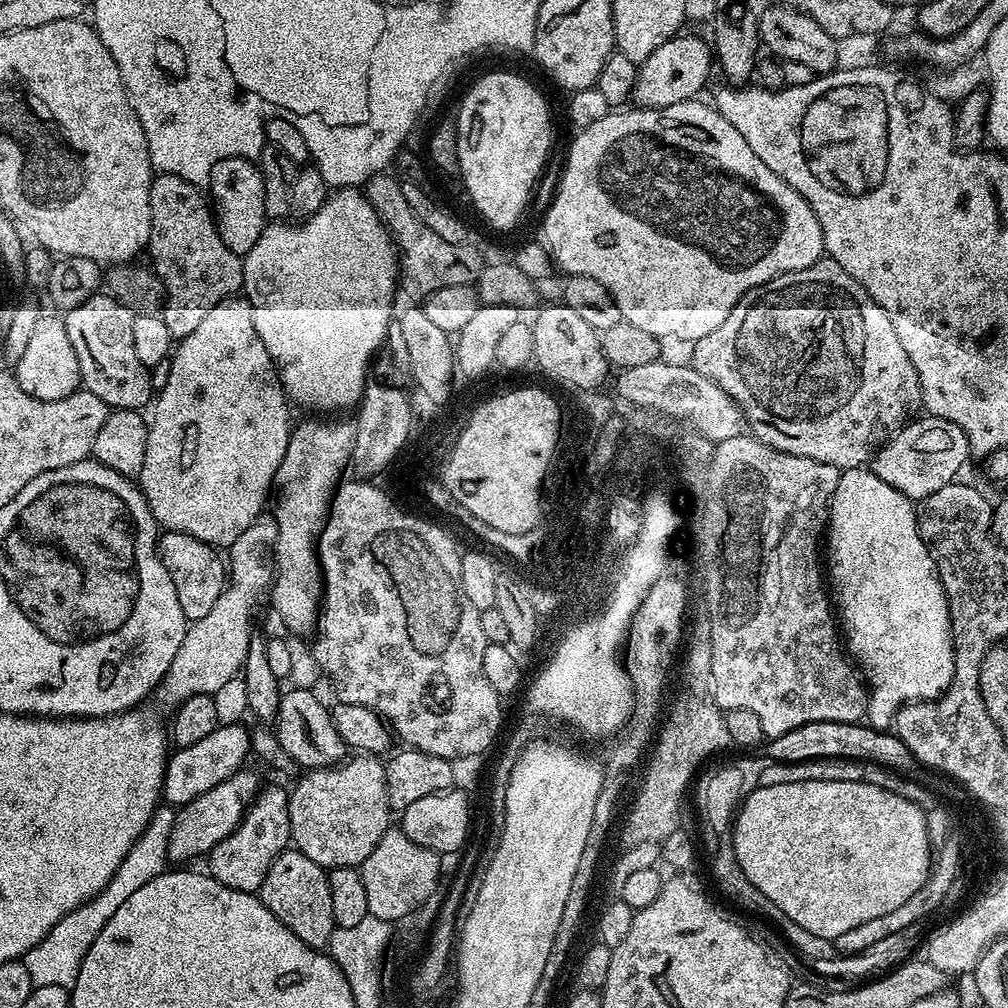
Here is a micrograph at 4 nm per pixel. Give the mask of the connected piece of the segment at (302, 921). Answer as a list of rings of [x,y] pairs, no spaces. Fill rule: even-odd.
[[[295,850],[279,852],[266,870],[266,878],[262,882],[258,893],[260,900],[302,942],[306,942],[310,948],[327,949],[328,939],[337,928],[334,922],[334,910],[330,903],[330,882],[328,872],[318,862],[310,862],[306,854]]]

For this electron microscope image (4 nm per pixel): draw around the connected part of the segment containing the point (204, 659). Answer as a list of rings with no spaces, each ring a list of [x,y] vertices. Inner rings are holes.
[[[257,519],[256,523],[242,530],[227,549],[224,593],[216,599],[206,618],[198,618],[188,625],[182,646],[178,646],[178,654],[174,654],[174,662],[170,662],[170,670],[162,681],[164,696],[172,706],[192,695],[211,696],[219,687],[241,675],[250,638],[254,635],[252,607],[274,580],[274,564],[270,557],[276,543],[276,525],[271,519],[264,519]]]

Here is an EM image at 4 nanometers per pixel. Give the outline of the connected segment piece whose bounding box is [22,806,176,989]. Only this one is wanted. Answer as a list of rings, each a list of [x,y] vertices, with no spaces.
[[[157,807],[152,814],[152,821],[134,842],[134,846],[130,846],[114,878],[106,882],[106,886],[97,896],[63,916],[50,930],[50,934],[46,934],[46,938],[42,938],[38,946],[34,946],[23,956],[22,963],[26,966],[35,987],[62,986],[71,989],[73,982],[78,978],[78,970],[82,970],[82,958],[86,958],[86,950],[94,946],[94,938],[102,934],[102,926],[106,926],[106,922],[114,918],[118,906],[122,906],[122,902],[126,902],[126,898],[130,898],[134,890],[146,886],[146,882],[158,878],[169,867],[168,843],[174,821],[176,821],[176,812],[171,807]]]

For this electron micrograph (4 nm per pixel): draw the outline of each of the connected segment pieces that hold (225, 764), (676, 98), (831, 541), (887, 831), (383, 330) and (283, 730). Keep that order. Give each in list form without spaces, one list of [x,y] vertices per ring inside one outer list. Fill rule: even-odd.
[[[243,723],[221,724],[194,746],[176,748],[164,767],[163,799],[172,806],[183,806],[195,796],[214,790],[218,782],[226,782],[234,773],[245,767],[244,759],[250,756],[249,729]]]
[[[677,34],[662,42],[646,62],[638,65],[638,78],[634,82],[632,100],[645,108],[665,108],[674,106],[683,100],[694,100],[701,95],[704,83],[708,80],[712,68],[714,72],[714,52],[707,39]]]
[[[868,466],[841,471],[838,486],[832,495],[832,506],[828,510],[826,576],[830,581],[830,592],[834,597],[834,608],[842,625],[847,651],[854,657],[870,689],[867,723],[881,730],[893,727],[897,710],[905,704],[940,699],[954,674],[948,599],[932,551],[920,537],[916,513],[913,501],[894,490],[894,486],[886,486],[886,482],[882,482],[882,478],[878,478]]]
[[[803,780],[802,782],[782,782],[782,786],[756,786],[749,796],[744,797],[737,813],[736,822],[732,825],[732,849],[738,858],[738,866],[742,866],[742,874],[750,878],[750,882],[778,910],[782,910],[784,920],[789,925],[797,924],[802,930],[810,930],[810,934],[818,934],[835,942],[846,930],[854,930],[854,926],[862,926],[862,922],[870,922],[870,918],[882,918],[882,914],[890,914],[890,910],[902,906],[910,894],[914,894],[928,881],[933,864],[933,848],[928,840],[927,822],[918,805],[900,797],[890,790],[882,790],[882,786],[870,786],[866,782],[842,782],[841,780]]]
[[[359,187],[333,191],[324,201],[323,206],[313,216],[307,217],[303,223],[286,223],[288,222],[269,223],[264,233],[258,238],[258,242],[254,242],[252,249],[242,258],[244,261],[242,292],[248,303],[252,305],[254,330],[258,330],[258,338],[262,338],[262,346],[266,346],[270,358],[276,363],[276,371],[280,373],[280,385],[293,405],[301,404],[312,412],[340,412],[343,408],[355,409],[360,403],[365,381],[370,376],[368,363],[379,348],[385,347],[388,327],[394,319],[392,299],[395,298],[396,292],[398,293],[398,249],[394,243],[394,237],[384,225],[384,219],[376,213],[374,206]]]
[[[293,686],[281,691],[278,714],[274,721],[274,731],[278,742],[290,754],[290,758],[296,765],[304,770],[331,768],[341,763],[346,756],[346,746],[338,730],[334,730],[332,713],[326,704],[324,708],[323,702],[315,694],[316,692],[311,688]]]

